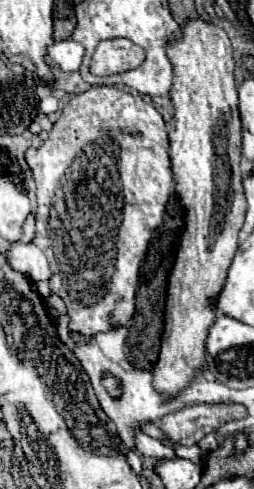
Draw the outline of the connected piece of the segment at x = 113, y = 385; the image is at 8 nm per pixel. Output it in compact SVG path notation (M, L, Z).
M103 373L103 387L105 387L105 391L113 397L113 399L119 399L121 397L121 381L117 379L117 377L113 377L113 375L109 375L109 373Z

